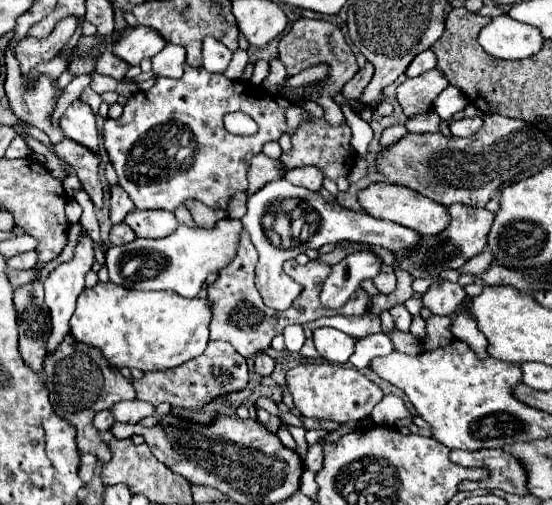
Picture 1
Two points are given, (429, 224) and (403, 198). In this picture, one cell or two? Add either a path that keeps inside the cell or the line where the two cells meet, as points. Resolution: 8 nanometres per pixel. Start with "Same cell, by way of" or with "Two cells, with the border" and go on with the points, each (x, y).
Same cell, by way of (423, 216)

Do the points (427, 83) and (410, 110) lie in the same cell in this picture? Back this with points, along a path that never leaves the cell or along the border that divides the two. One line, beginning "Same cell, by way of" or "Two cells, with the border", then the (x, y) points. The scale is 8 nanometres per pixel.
Same cell, by way of (420, 99)

